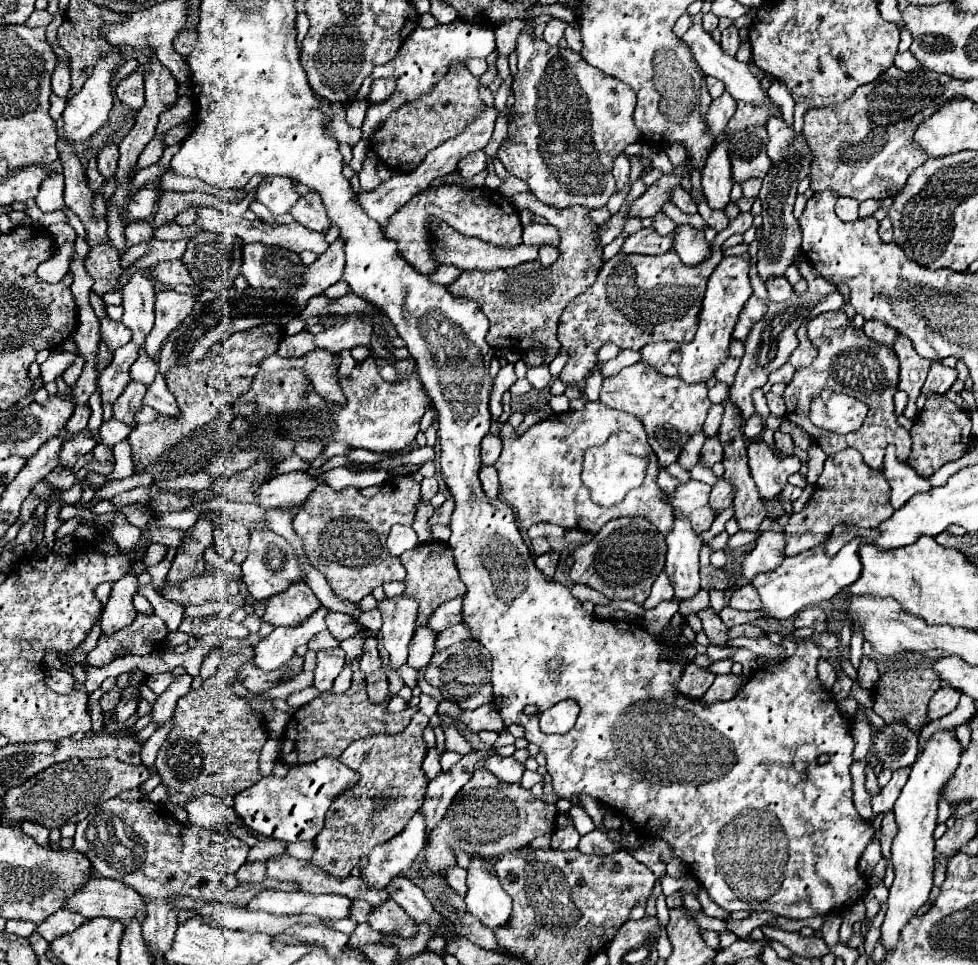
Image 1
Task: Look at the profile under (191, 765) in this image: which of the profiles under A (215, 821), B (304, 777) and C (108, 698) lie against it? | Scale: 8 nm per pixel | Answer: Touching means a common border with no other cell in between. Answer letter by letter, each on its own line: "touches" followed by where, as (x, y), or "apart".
A: touches (201, 795)
B: touches (247, 788)
C: apart

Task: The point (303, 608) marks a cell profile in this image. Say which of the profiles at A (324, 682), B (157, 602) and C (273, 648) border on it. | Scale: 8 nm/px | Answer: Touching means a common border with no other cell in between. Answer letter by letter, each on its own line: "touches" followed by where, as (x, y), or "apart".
A: apart
B: apart
C: touches (301, 621)

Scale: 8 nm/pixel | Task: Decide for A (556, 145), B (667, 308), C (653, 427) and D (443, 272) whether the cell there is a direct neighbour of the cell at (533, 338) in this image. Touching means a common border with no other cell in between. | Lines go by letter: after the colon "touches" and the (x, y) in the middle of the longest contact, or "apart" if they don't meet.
A: touches (554, 206)
B: touches (572, 300)
C: apart
D: touches (455, 279)

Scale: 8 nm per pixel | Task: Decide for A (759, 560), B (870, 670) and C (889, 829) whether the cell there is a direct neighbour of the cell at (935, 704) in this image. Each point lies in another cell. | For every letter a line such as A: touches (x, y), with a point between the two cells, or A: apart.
A: apart
B: apart
C: apart

